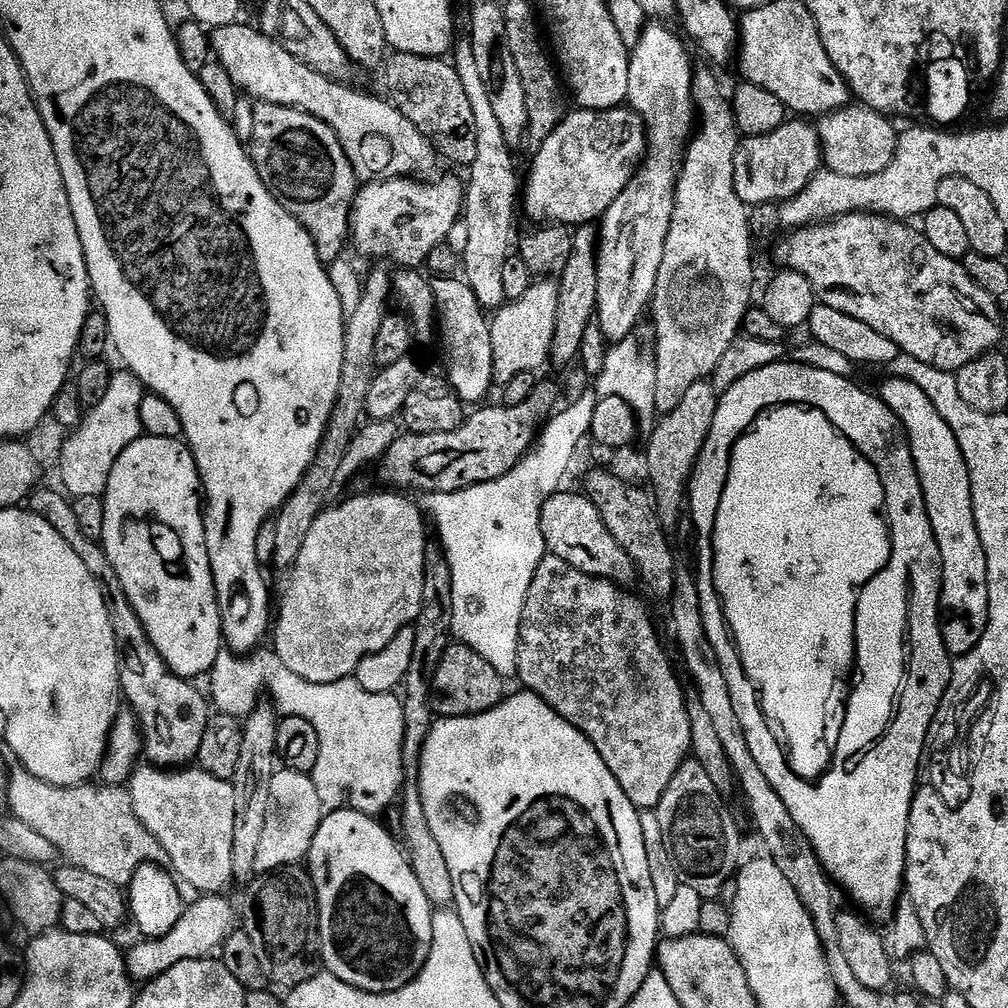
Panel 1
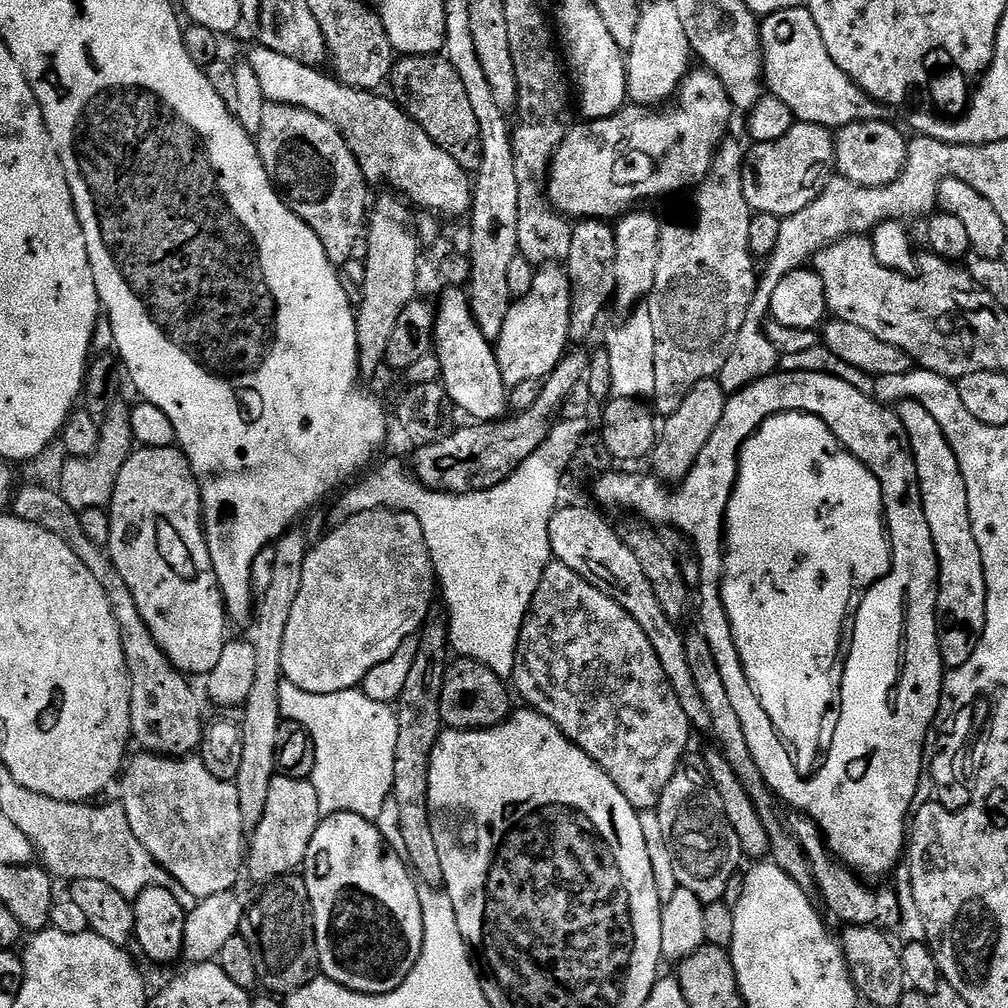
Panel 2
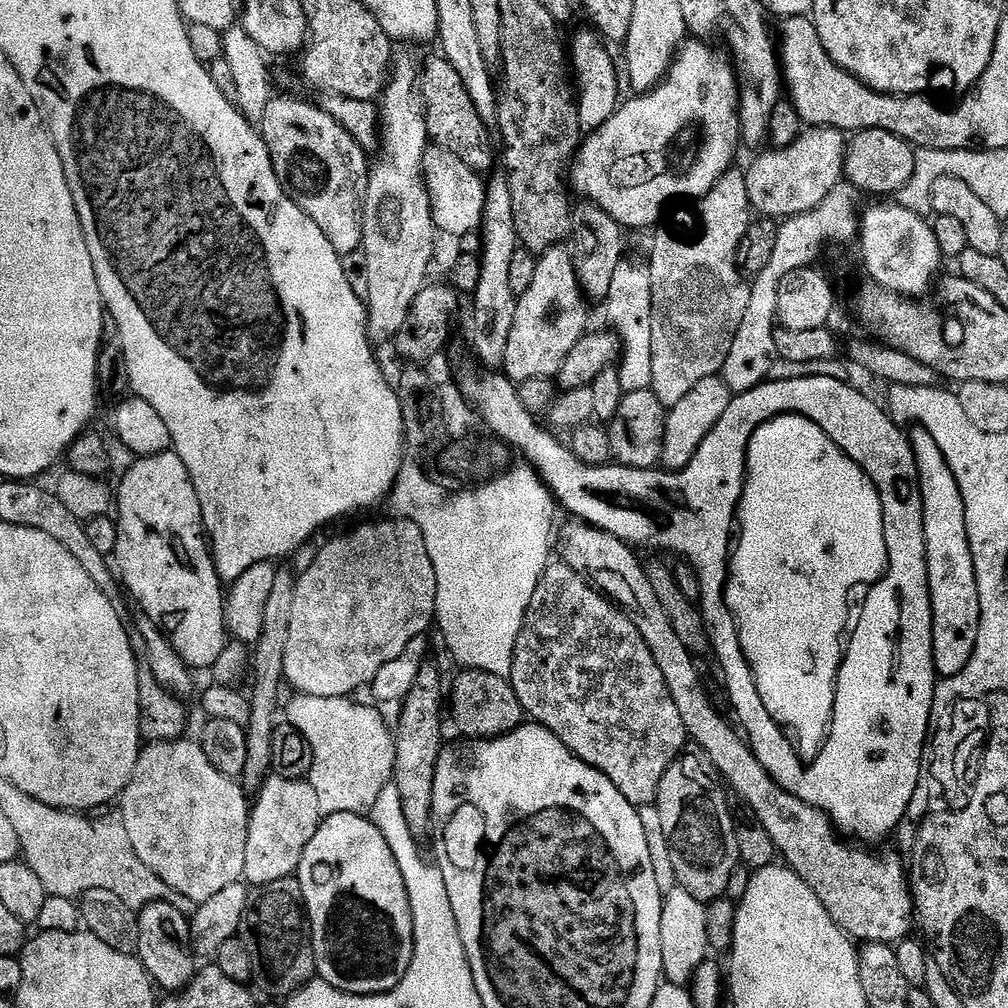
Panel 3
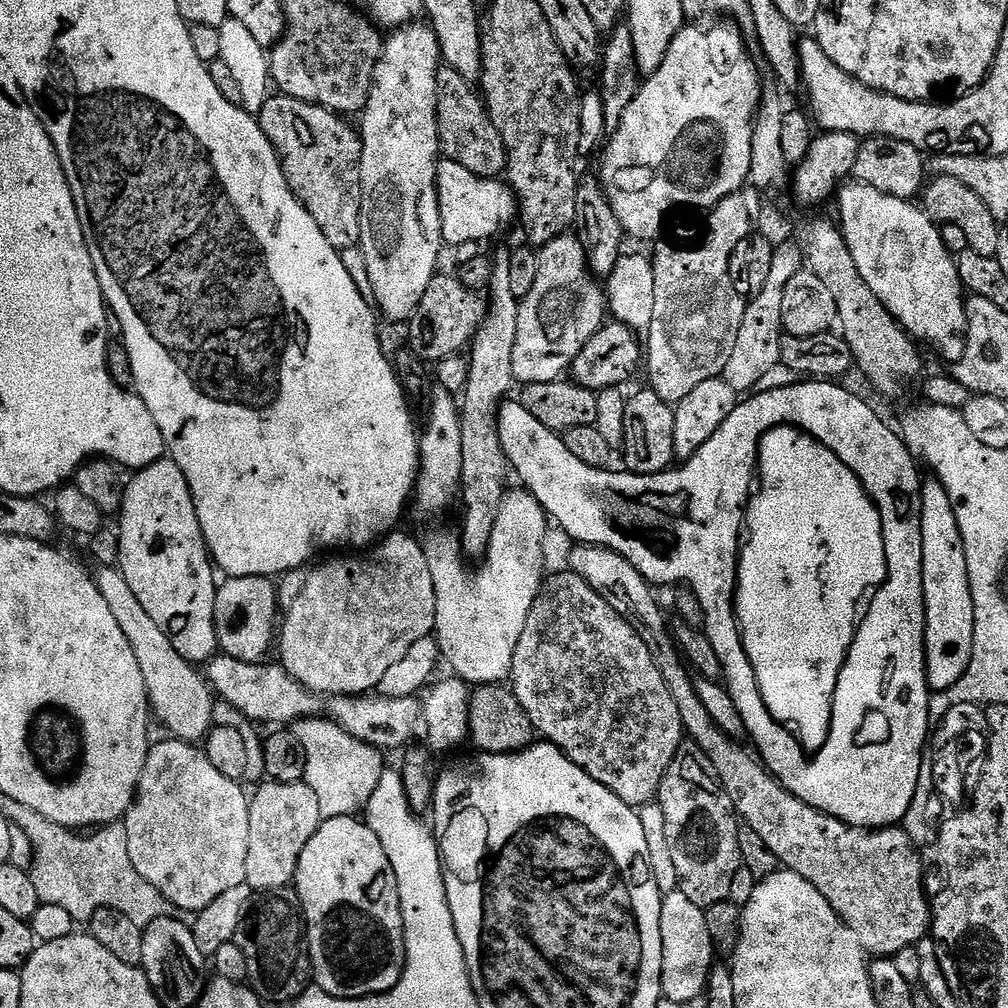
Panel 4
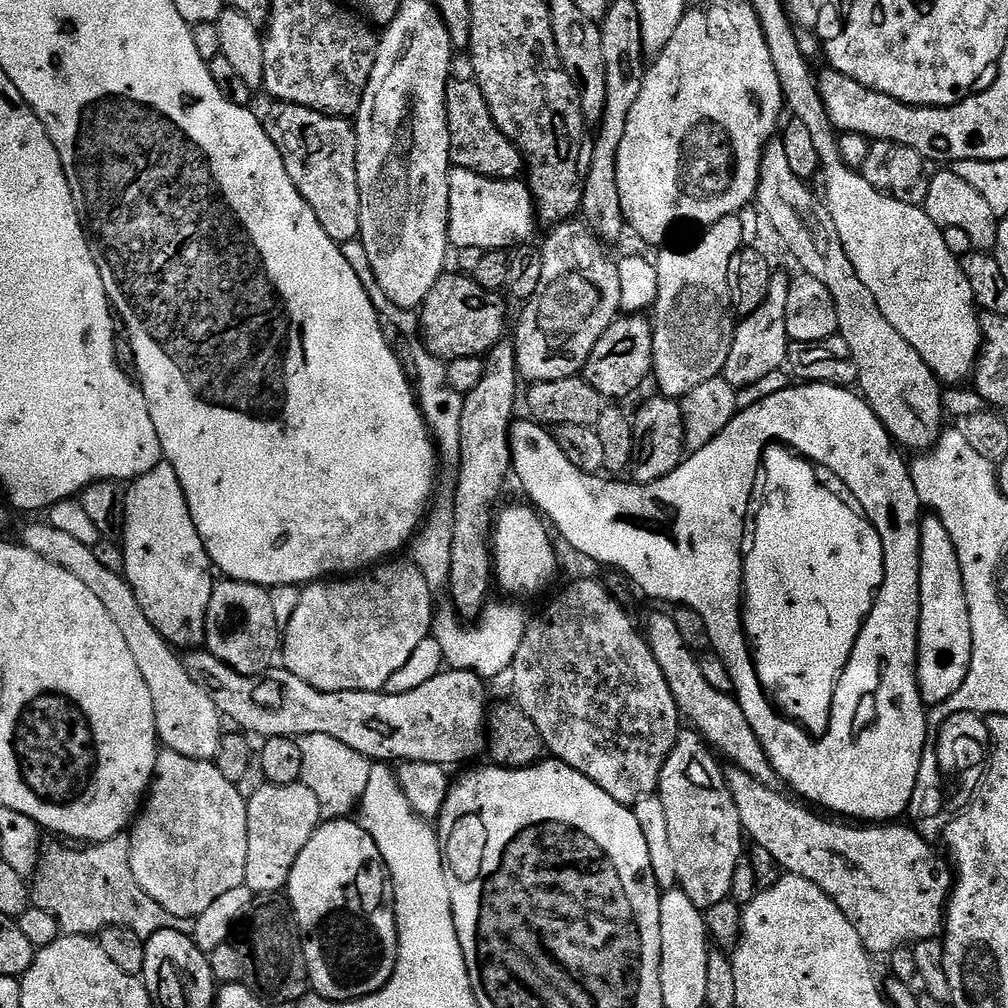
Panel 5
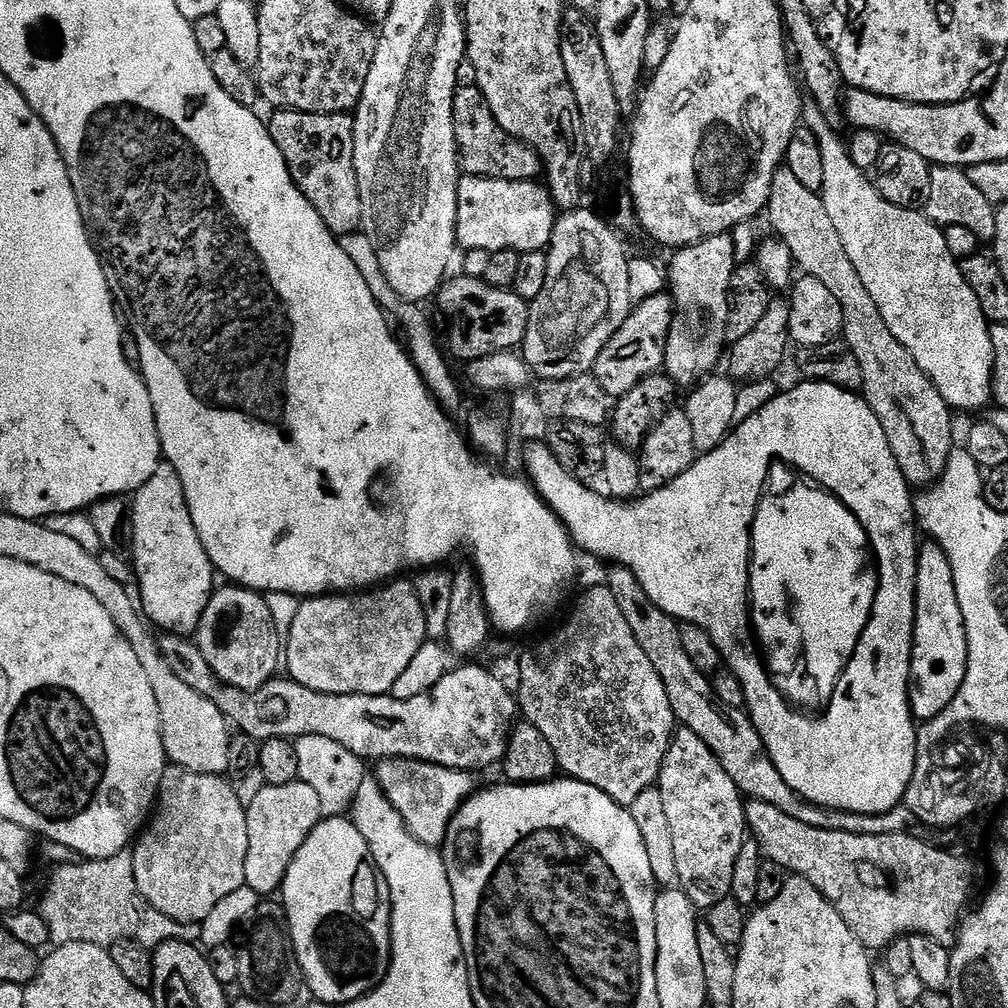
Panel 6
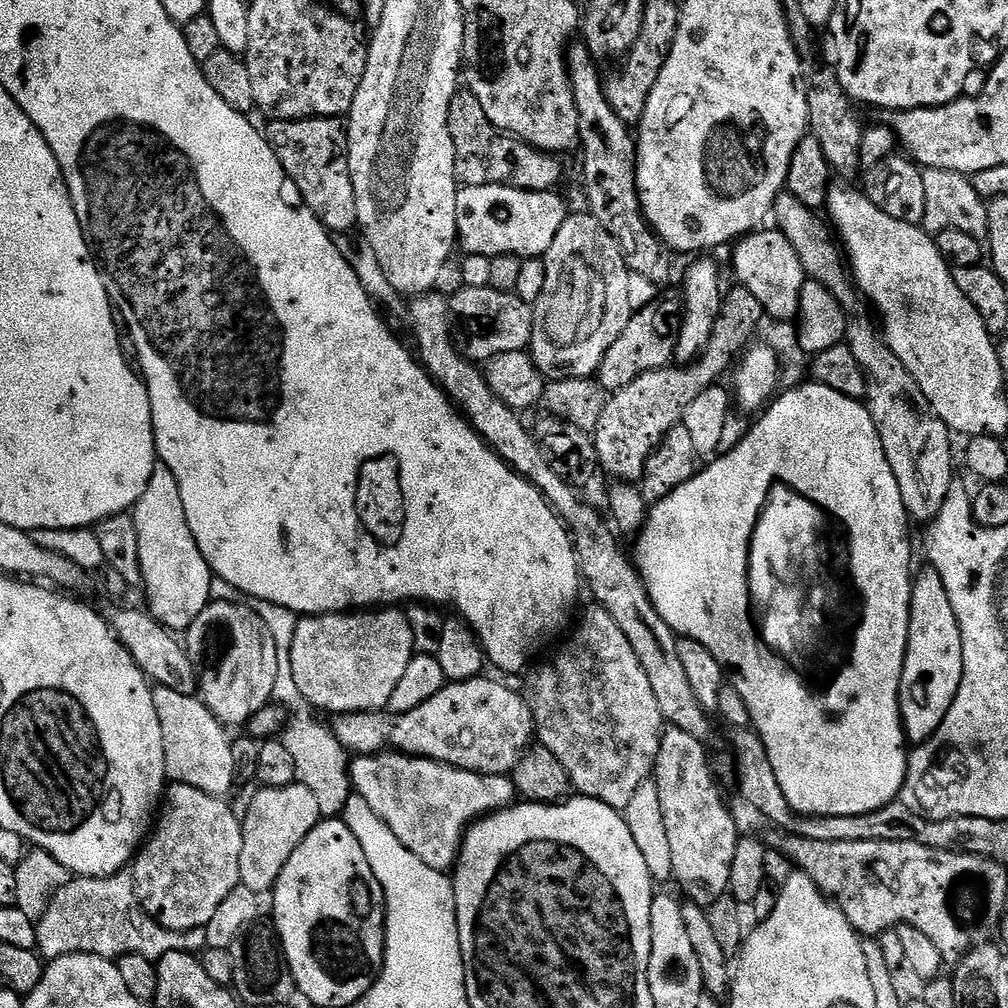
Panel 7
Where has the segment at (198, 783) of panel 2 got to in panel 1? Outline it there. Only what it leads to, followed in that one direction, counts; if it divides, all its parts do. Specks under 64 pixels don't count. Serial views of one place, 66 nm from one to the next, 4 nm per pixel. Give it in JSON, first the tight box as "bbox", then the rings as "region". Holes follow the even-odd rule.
{"bbox":[126,766,235,894],"region":[[[140,766],[133,772],[131,780],[126,785],[126,790],[132,799],[134,814],[138,814],[144,829],[160,843],[171,871],[185,885],[188,883],[190,887],[197,888],[197,893],[200,894],[220,894],[225,891],[223,888],[228,883],[233,883],[235,812],[234,790],[229,781],[212,777],[199,766],[188,766],[183,770]]]}

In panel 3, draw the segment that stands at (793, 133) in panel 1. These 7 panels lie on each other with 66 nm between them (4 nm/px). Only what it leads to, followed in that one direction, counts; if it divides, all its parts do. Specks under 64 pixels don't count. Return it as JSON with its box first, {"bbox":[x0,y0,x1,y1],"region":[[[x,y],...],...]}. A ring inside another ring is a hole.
{"bbox":[744,127,846,218],"region":[[[805,127],[800,136],[790,142],[785,148],[772,148],[768,152],[761,151],[752,165],[747,165],[744,177],[746,178],[746,194],[750,198],[752,208],[761,217],[787,218],[797,216],[803,212],[814,210],[830,190],[834,190],[845,179],[844,158],[846,155],[846,136],[837,128]]]}

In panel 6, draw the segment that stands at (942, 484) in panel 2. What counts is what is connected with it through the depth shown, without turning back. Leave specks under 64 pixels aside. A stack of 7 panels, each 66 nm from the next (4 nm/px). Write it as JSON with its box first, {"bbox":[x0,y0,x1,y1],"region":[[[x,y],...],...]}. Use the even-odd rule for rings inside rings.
{"bbox":[908,542,968,722],"region":[[[935,542],[921,543],[916,553],[916,621],[912,635],[912,683],[908,689],[908,701],[912,707],[913,717],[923,722],[938,718],[966,678],[968,665],[968,643],[966,626],[962,618],[962,606],[958,606],[958,590],[954,590],[954,570],[950,570],[950,558]]]}

